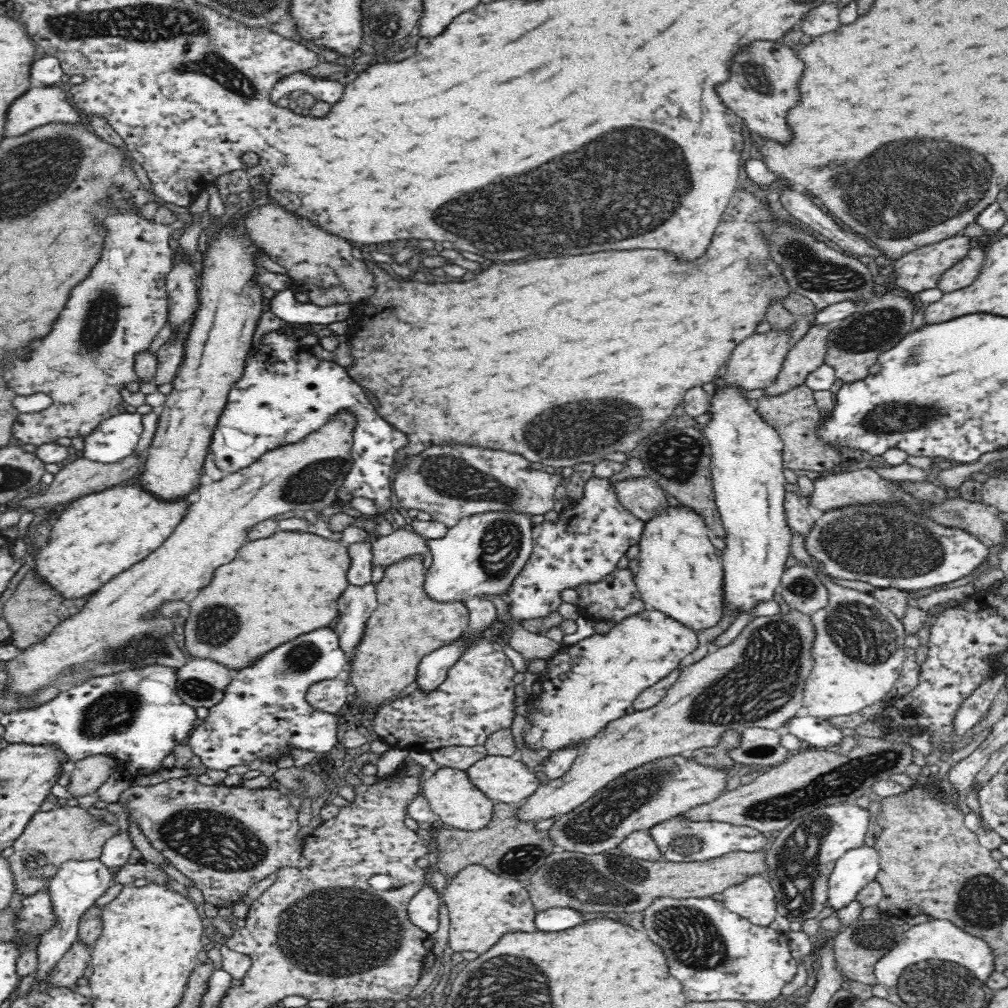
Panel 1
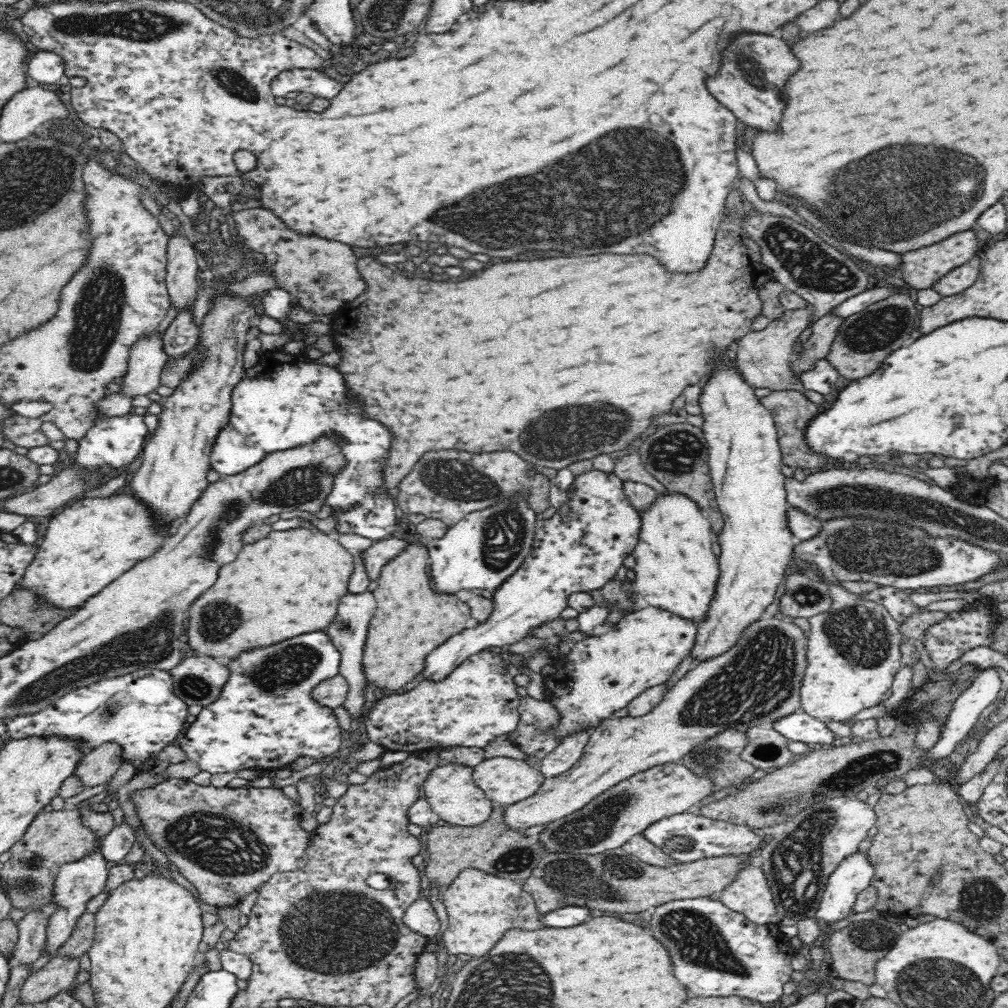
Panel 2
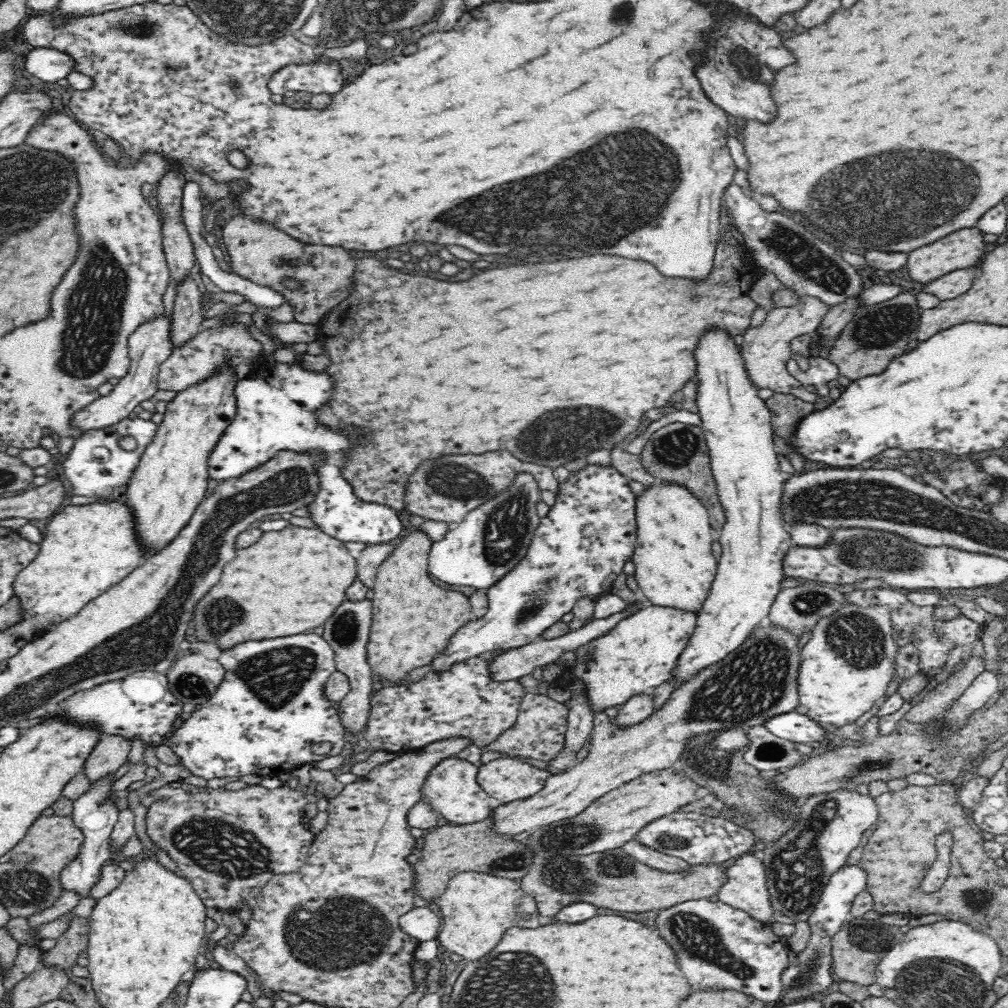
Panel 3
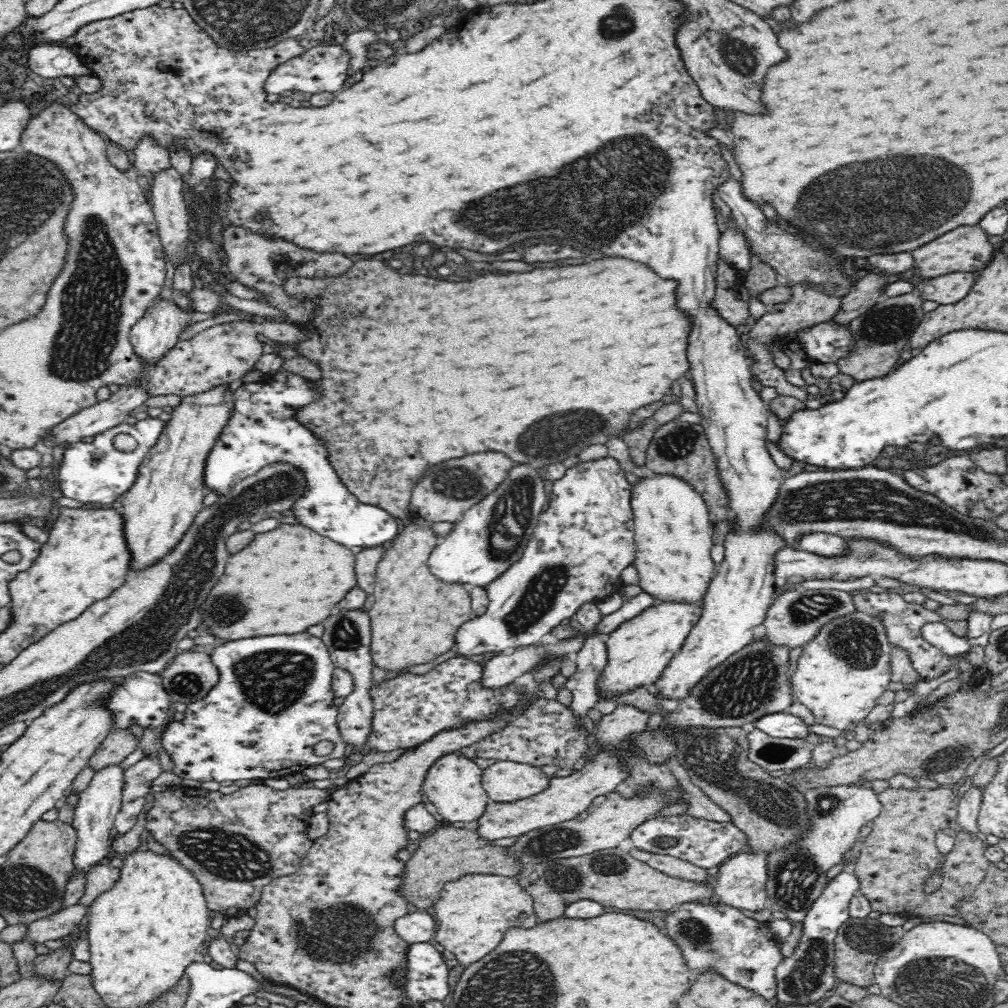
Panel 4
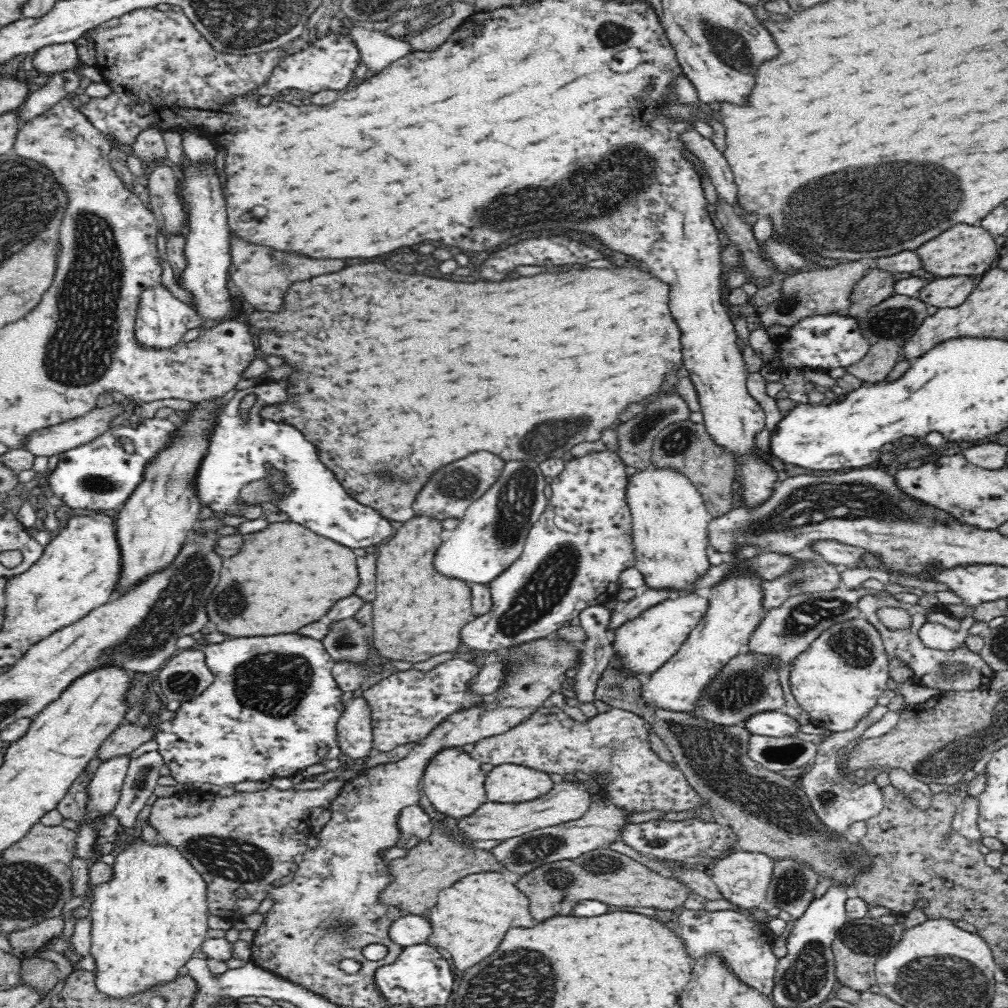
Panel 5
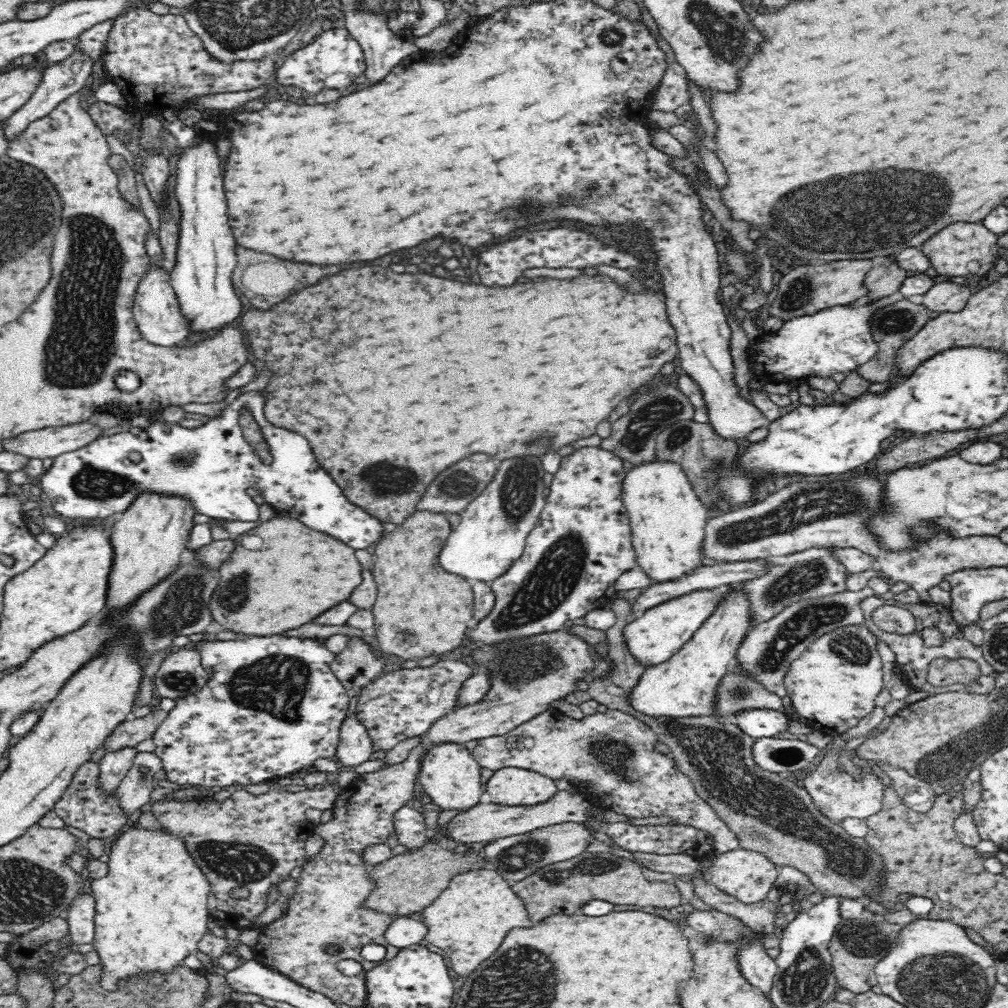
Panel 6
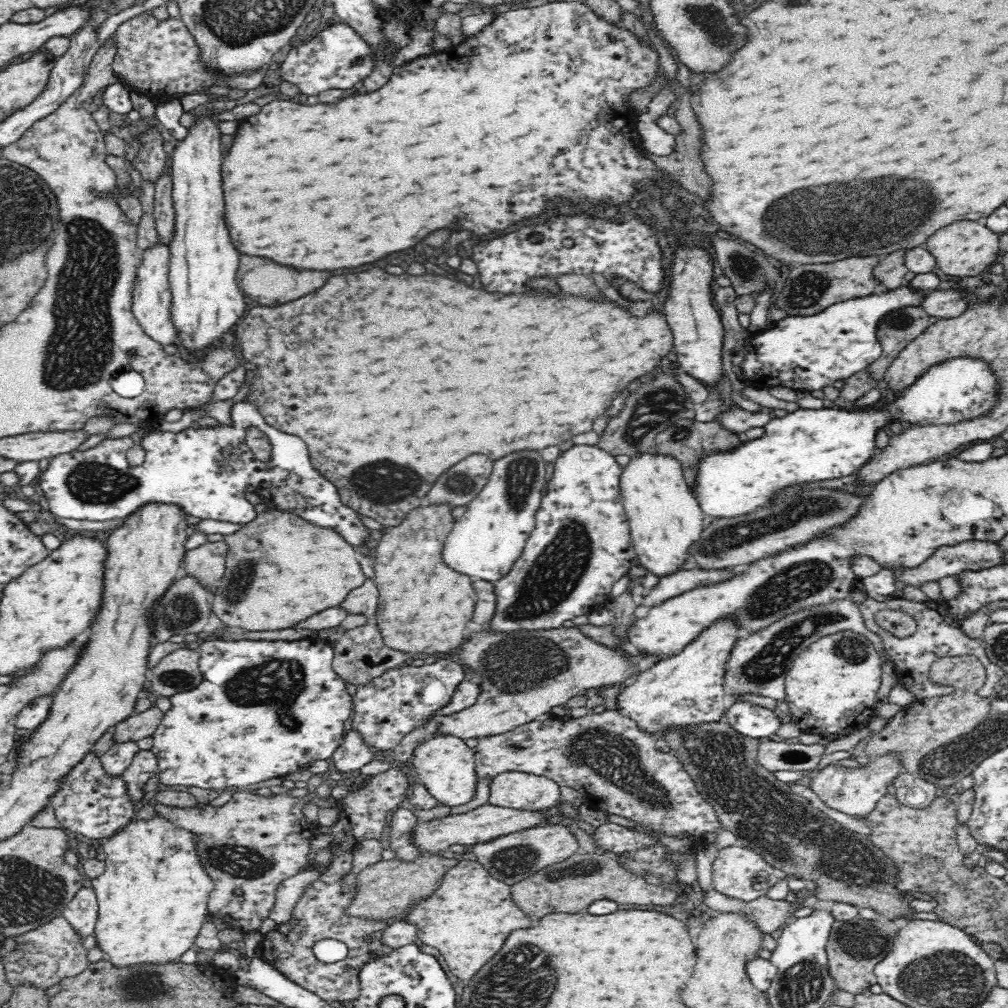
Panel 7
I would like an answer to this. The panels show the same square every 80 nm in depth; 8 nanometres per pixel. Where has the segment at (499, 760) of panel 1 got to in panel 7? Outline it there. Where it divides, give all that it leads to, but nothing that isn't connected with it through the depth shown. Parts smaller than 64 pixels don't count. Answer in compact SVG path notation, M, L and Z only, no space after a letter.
M503 772L489 784L490 805L528 812L544 812L560 805L560 785L555 780L524 772Z

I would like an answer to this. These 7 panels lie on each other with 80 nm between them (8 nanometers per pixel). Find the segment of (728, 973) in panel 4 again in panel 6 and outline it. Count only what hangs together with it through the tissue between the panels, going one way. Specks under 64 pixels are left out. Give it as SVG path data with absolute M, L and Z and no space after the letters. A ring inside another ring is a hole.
M714 909L709 911L693 911L686 920L688 920L688 924L690 924L694 930L700 930L706 938L708 938L708 936L709 938L715 936L715 938L719 938L719 940L736 940L738 934L749 934L749 936L752 936L754 933L750 930L750 927L747 927L739 918L715 911ZM756 934L756 939L739 950L739 967L744 978L752 986L763 993L768 993L777 973L777 964L766 954L758 938L759 934Z

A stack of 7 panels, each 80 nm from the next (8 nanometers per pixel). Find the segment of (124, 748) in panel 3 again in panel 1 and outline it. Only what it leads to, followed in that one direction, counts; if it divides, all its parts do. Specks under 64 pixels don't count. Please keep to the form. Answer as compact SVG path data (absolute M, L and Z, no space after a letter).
M94 754L71 765L71 781L67 786L72 796L86 796L98 790L118 770L117 760L109 754Z

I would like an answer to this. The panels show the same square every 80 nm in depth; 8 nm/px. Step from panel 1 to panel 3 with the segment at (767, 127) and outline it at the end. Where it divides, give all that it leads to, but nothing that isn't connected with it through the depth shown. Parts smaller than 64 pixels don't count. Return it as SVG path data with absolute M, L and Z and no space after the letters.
M732 14L722 24L710 32L706 62L698 66L696 77L702 85L706 97L728 114L748 120L770 122L776 116L776 104L770 96L768 82L776 70L794 62L792 52L782 46L782 38L768 26L754 20L754 16L742 18Z

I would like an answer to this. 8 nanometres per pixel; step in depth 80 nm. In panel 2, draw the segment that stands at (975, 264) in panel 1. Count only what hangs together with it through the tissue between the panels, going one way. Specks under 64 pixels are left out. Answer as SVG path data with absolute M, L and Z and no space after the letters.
M976 256L966 264L947 272L936 284L931 286L942 297L957 295L972 286L981 271L982 257Z

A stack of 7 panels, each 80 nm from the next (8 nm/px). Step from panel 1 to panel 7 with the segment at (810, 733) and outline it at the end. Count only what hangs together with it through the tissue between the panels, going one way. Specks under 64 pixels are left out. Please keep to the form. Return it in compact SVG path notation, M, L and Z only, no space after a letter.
M737 700L727 708L723 719L739 734L758 740L775 734L781 725L773 710L747 700Z

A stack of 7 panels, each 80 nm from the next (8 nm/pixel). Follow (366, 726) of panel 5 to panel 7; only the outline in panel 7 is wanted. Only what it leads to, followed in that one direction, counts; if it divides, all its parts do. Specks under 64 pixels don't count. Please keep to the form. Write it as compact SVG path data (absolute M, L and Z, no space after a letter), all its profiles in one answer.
M352 730L348 732L340 747L334 751L331 762L334 770L349 775L353 770L360 770L366 766L377 756L378 754L363 742L362 736Z

